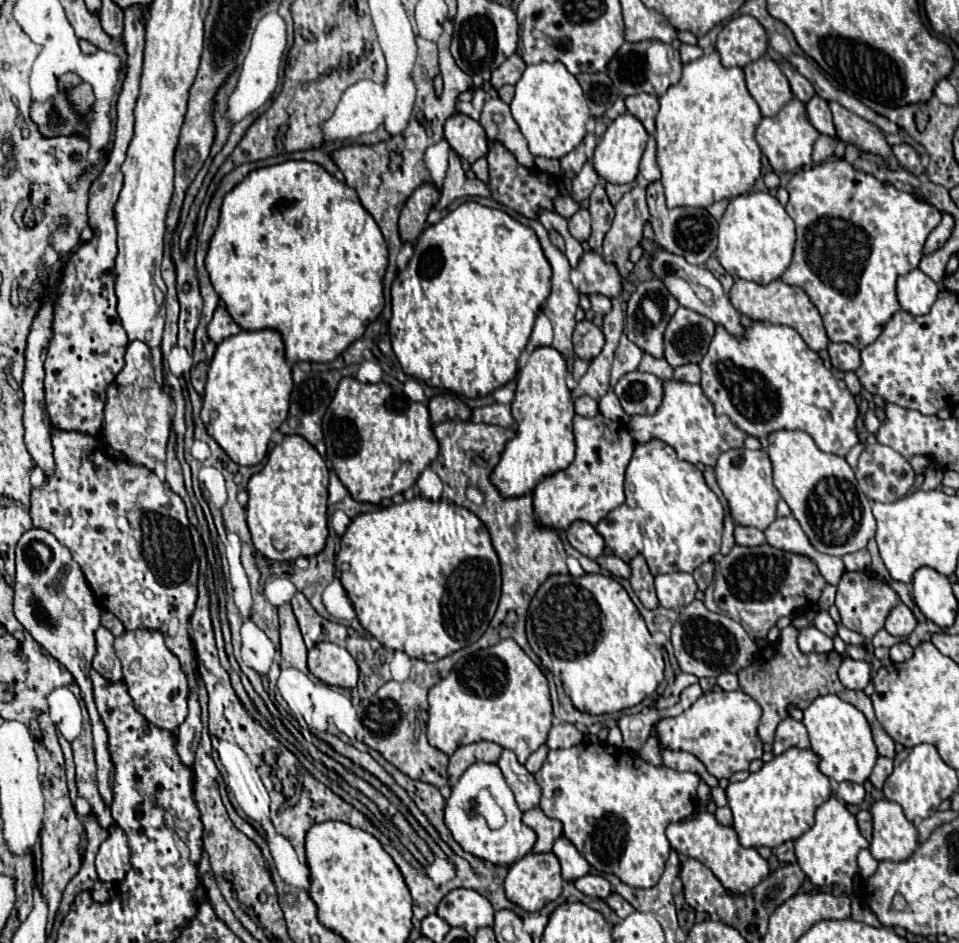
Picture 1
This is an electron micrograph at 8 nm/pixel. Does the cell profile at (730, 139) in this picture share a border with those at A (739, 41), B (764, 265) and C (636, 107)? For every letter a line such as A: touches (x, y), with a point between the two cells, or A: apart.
A: touches (722, 63)
B: touches (741, 194)
C: touches (655, 117)

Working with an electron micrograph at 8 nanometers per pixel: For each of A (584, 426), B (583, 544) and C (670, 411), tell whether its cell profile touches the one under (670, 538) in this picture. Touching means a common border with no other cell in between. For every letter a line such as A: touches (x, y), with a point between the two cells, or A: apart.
A: touches (623, 487)
B: touches (602, 536)
C: touches (671, 447)

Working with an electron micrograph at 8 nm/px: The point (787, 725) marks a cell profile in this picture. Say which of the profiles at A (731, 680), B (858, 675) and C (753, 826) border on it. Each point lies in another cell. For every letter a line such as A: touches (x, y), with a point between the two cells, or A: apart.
A: apart
B: apart
C: touches (792, 747)

